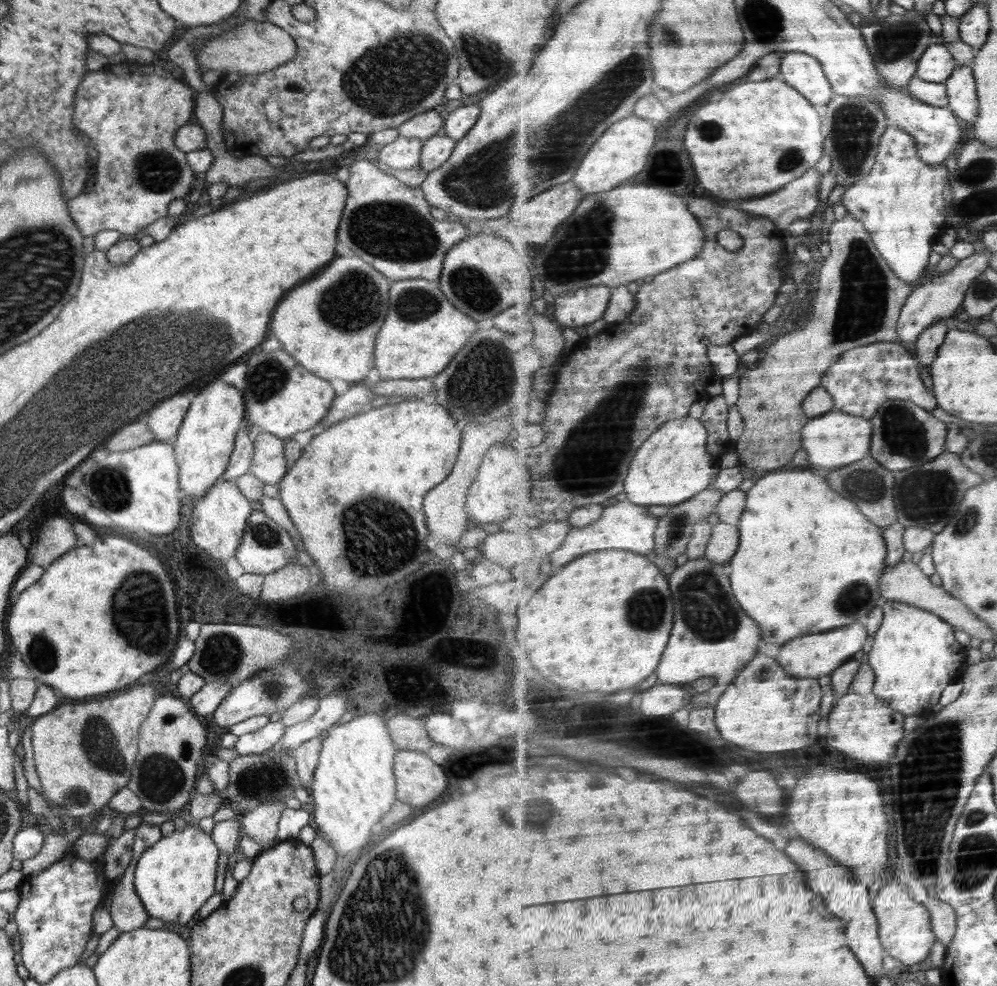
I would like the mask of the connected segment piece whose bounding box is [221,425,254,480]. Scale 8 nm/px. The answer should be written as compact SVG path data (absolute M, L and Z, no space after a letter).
M243 425L237 432L235 445L229 458L226 472L221 478L224 480L236 480L243 474L250 473L254 454L254 435L248 425Z

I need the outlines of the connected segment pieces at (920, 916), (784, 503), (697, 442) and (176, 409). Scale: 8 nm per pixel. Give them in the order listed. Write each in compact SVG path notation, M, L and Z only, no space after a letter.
M894 882L894 884L886 886L882 890L882 894L878 896L878 900L876 900L882 942L886 950L890 951L891 956L897 962L901 962L906 966L912 966L912 964L924 962L926 958L931 958L930 953L939 940L937 933L933 929L933 914L930 914L927 906L916 902L916 899L912 898L910 891L902 882Z
M782 467L769 472L749 490L747 509L739 527L741 528L741 548L738 550L738 555L730 563L733 568L731 581L737 599L750 612L750 616L754 616L754 620L760 622L760 626L764 630L763 640L768 644L779 644L782 647L792 642L794 638L800 639L800 636L834 631L836 628L852 626L858 622L868 624L868 618L874 612L874 608L883 604L881 581L888 567L887 559L889 556L889 544L883 533L884 528L870 520L870 517L860 510L858 504L854 504L852 500L846 500L842 494L834 492L828 478L824 478L812 470L804 470L804 468L796 470L796 467Z
M678 418L666 423L652 435L633 460L625 493L634 504L644 506L685 503L711 488L721 471L720 457L709 451L710 431L700 418Z
M171 396L144 414L144 421L155 434L156 441L166 443L176 436L189 404L190 400L186 396Z

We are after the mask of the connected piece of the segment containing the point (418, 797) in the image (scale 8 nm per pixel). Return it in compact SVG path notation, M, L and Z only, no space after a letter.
M397 750L393 773L398 800L414 808L434 802L446 790L446 774L427 753Z

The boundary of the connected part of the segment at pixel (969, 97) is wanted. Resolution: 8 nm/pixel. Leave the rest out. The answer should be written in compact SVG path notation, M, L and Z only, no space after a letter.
M973 65L958 68L947 81L950 109L964 122L976 124L981 118L981 98Z

